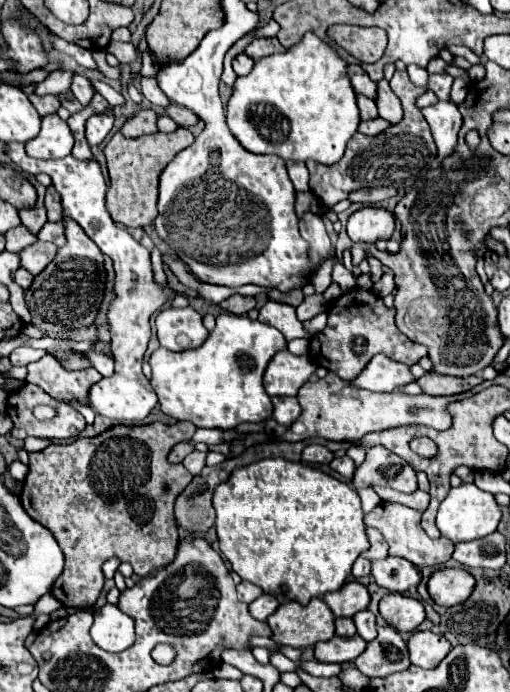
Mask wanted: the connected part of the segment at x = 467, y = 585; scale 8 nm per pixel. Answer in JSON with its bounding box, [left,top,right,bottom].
[429,568,475,606]

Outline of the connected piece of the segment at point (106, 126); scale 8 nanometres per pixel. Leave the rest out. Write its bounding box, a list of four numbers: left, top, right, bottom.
[85,114,113,146]

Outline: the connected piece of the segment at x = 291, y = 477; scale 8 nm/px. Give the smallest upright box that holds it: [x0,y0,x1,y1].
[213,458,369,604]

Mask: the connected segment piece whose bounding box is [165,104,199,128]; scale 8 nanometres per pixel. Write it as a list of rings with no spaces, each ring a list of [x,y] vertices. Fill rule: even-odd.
[[[167,106],[165,108],[167,110],[167,116],[169,118],[173,118],[179,126],[183,126],[183,128],[189,128],[189,126],[195,126],[197,122],[199,122],[199,118],[197,118],[197,114],[195,112],[191,112],[191,110],[187,110],[187,108],[183,108],[183,106]]]

